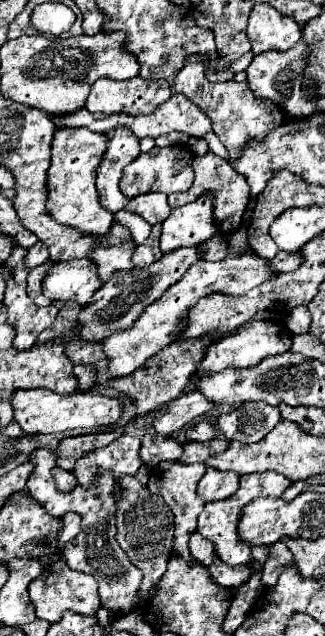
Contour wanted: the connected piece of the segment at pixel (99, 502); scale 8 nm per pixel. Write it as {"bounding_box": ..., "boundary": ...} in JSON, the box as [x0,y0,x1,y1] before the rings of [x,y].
{"bounding_box":[26,449,142,615],"boundary":[[[34,449],[30,453],[30,461],[34,465],[34,471],[30,473],[30,477],[26,481],[28,493],[34,495],[34,499],[38,499],[38,503],[42,503],[50,515],[58,517],[68,511],[74,511],[82,517],[82,532],[74,540],[66,543],[62,549],[62,557],[74,571],[90,573],[98,581],[98,595],[102,597],[100,601],[102,601],[104,609],[118,613],[118,615],[130,613],[134,609],[134,599],[138,597],[138,591],[140,591],[142,571],[138,571],[138,567],[134,567],[130,563],[130,559],[126,557],[126,553],[122,551],[122,547],[116,541],[116,519],[114,519],[116,501],[110,495],[110,479],[102,479],[102,483],[98,483],[98,487],[90,487],[90,489],[76,487],[70,493],[58,493],[54,487],[54,479],[50,475],[50,467],[56,465],[54,451],[52,449],[38,449],[38,451]]]}

